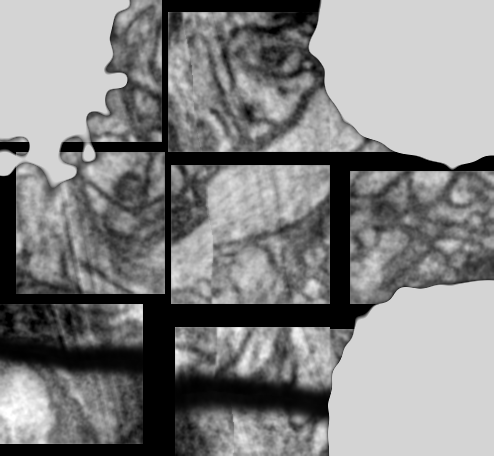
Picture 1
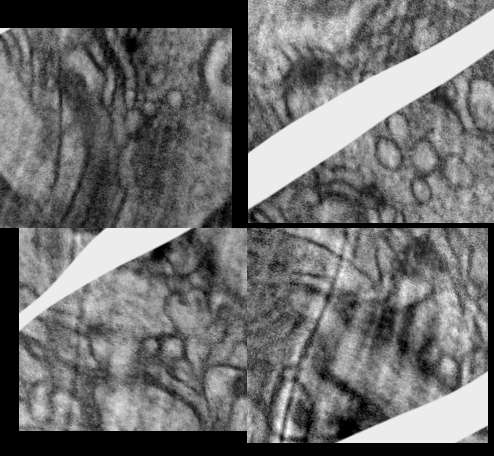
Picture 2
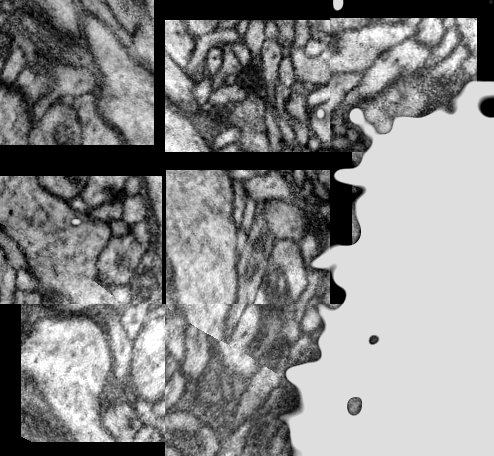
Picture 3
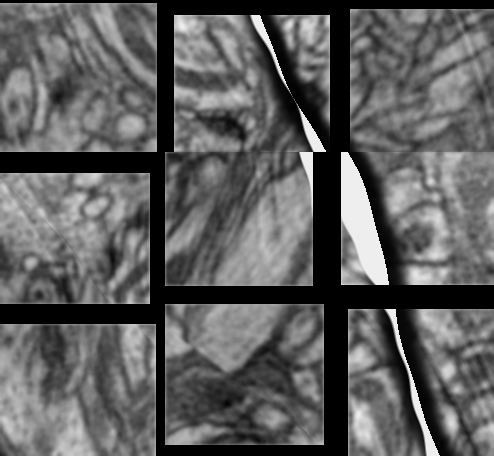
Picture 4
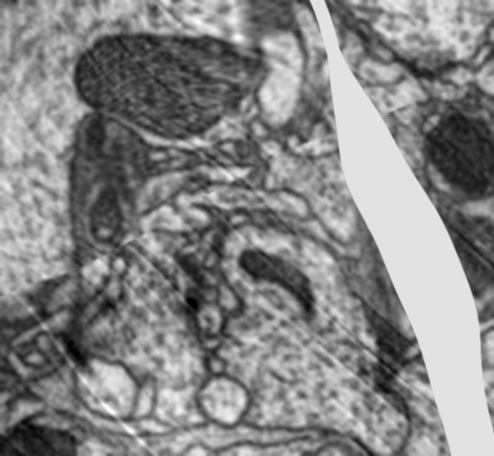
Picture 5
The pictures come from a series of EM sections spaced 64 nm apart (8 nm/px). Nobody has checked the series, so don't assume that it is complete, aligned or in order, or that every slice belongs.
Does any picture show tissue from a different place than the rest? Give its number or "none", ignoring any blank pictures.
5

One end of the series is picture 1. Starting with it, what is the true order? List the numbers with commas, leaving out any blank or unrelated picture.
1, 3, 2, 4

